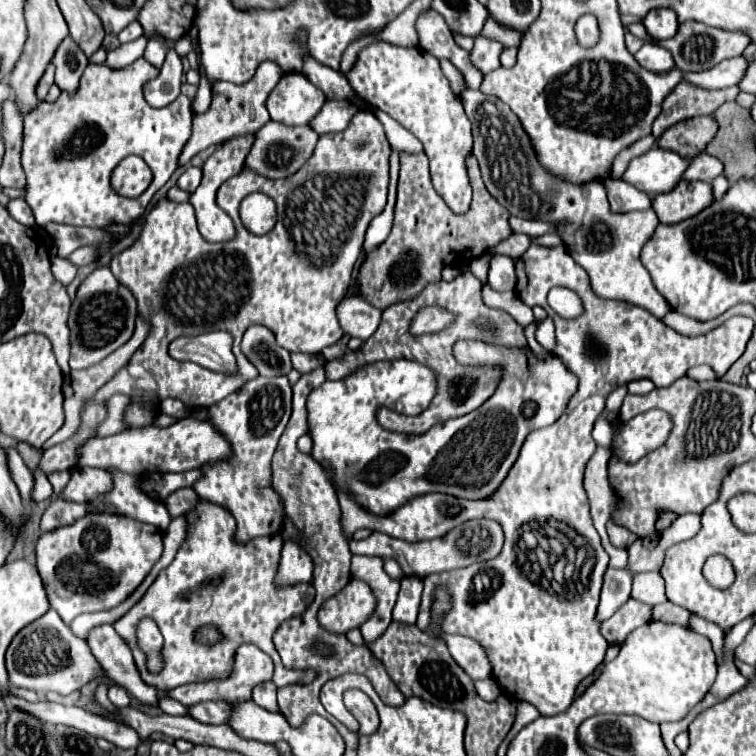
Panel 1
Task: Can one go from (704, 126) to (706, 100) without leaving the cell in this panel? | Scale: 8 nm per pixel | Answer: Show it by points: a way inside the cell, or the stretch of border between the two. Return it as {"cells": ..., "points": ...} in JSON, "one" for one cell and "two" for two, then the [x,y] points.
{"cells":"two","points":[[657,138],[666,129],[672,128],[680,121],[697,116],[712,116]]}

